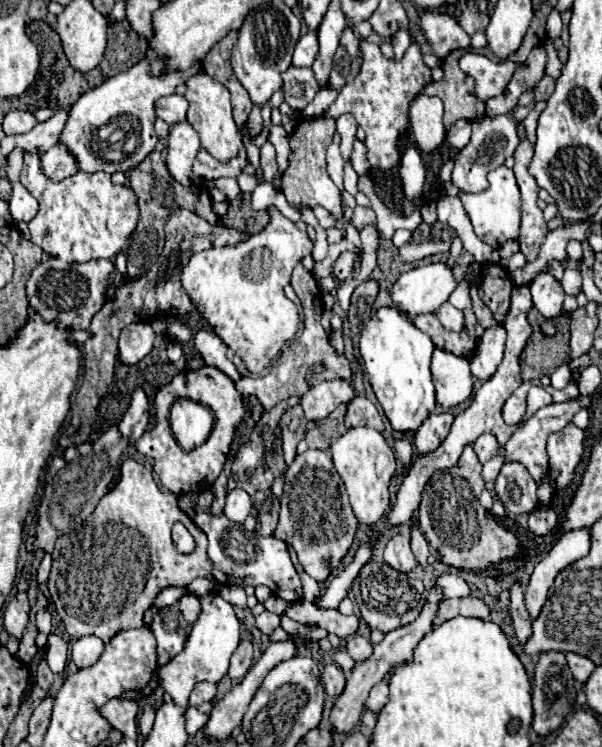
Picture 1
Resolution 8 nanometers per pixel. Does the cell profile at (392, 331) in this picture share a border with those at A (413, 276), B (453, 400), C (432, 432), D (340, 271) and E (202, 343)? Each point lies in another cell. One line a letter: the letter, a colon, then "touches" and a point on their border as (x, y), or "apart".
A: touches (401, 313)
B: touches (431, 376)
C: touches (421, 425)
D: apart
E: apart

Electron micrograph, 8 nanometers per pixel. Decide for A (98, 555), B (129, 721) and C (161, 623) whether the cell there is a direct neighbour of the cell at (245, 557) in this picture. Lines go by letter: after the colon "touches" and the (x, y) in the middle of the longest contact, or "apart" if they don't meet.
A: touches (206, 544)
B: apart
C: apart

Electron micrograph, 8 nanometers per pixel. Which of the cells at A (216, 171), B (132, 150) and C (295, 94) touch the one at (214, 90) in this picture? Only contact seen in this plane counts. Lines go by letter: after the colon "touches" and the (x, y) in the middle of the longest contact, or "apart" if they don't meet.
A: touches (216, 157)
B: touches (192, 75)
C: apart

